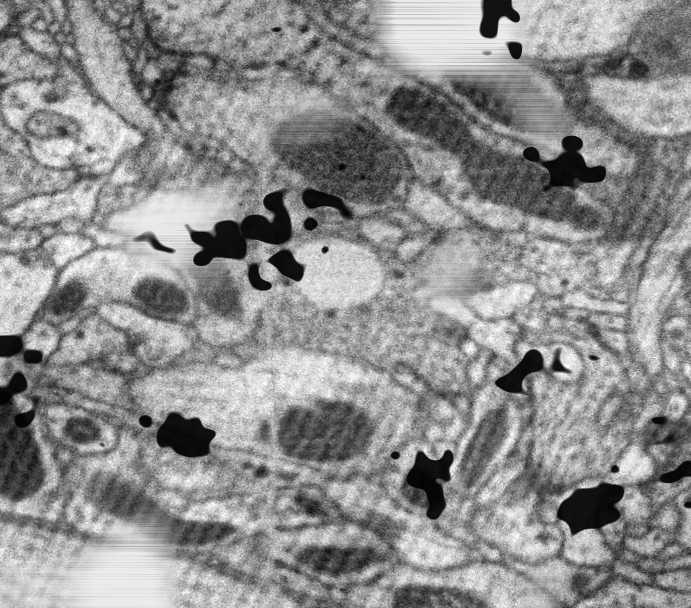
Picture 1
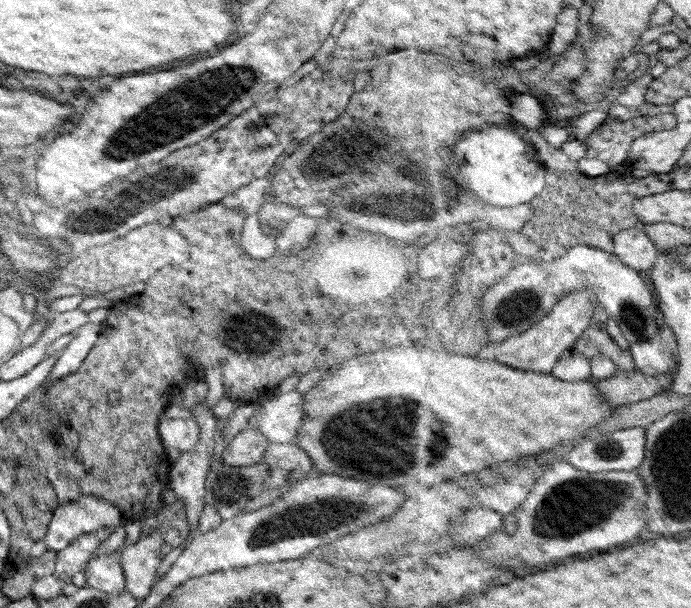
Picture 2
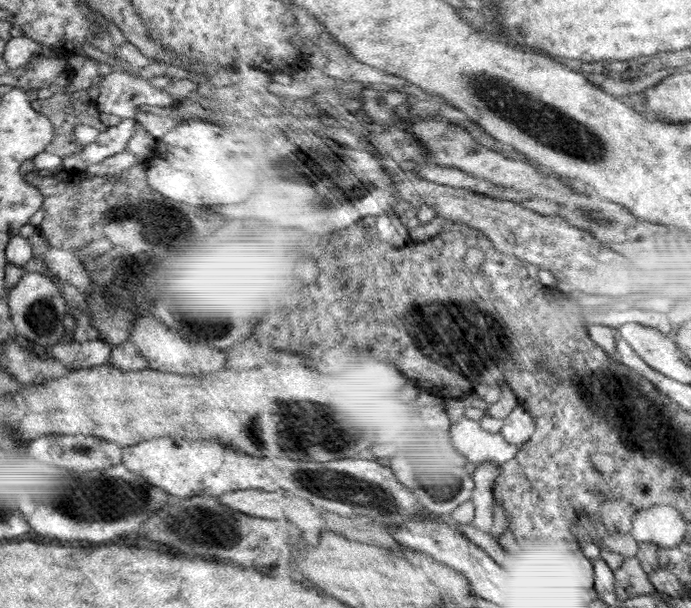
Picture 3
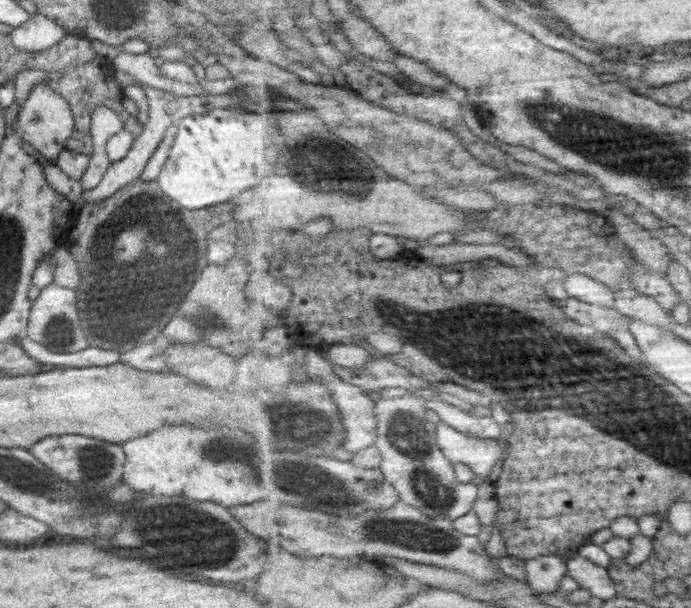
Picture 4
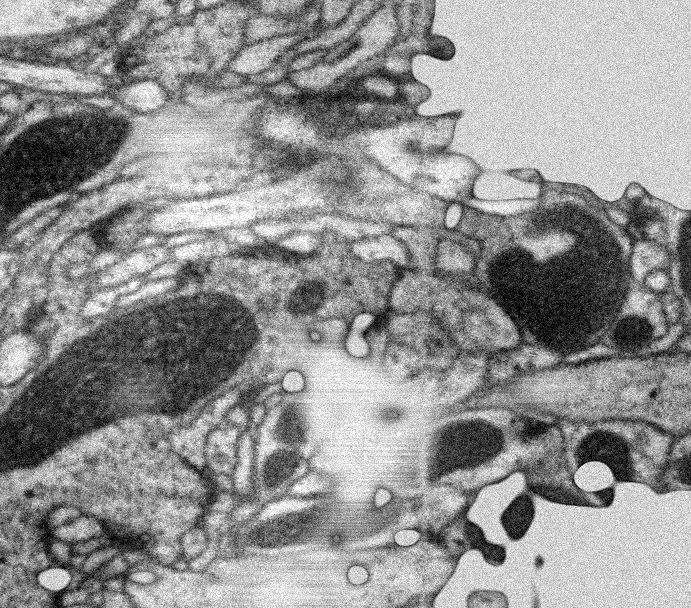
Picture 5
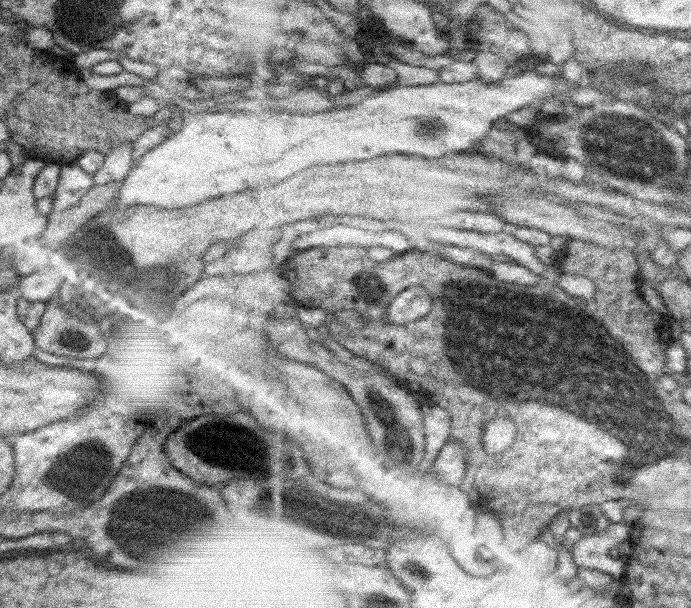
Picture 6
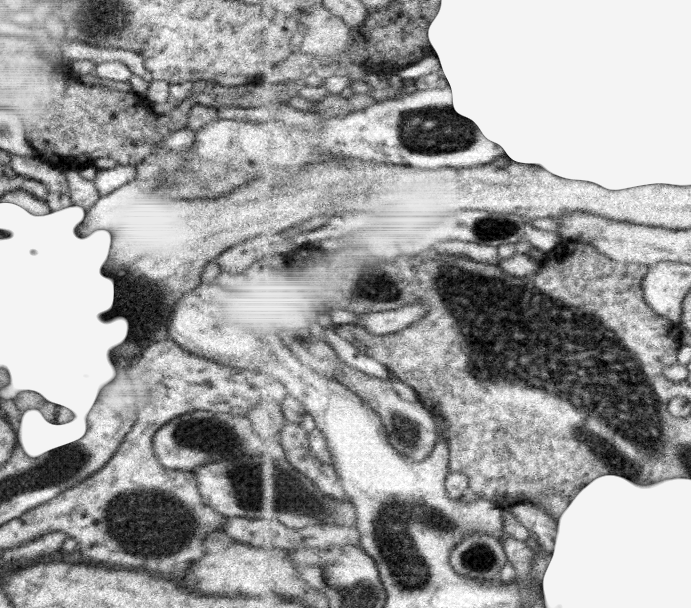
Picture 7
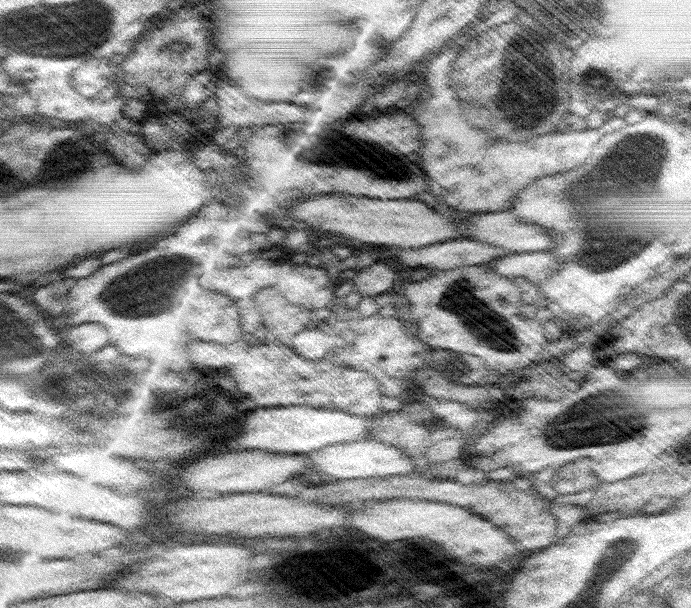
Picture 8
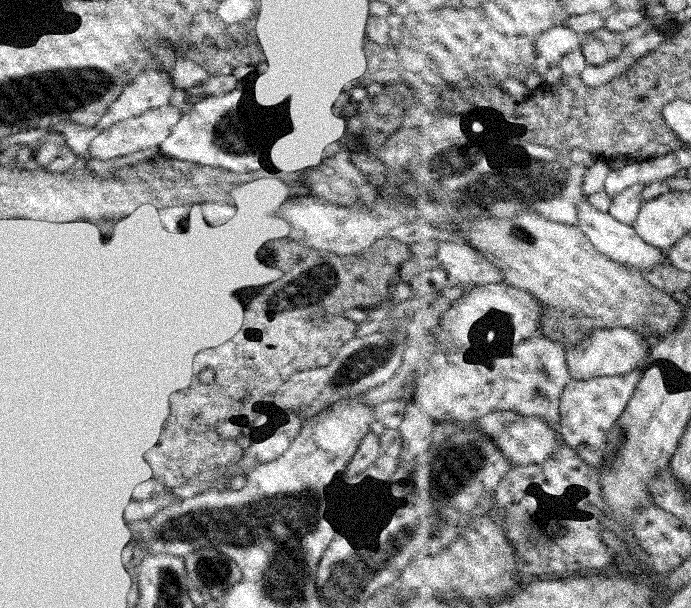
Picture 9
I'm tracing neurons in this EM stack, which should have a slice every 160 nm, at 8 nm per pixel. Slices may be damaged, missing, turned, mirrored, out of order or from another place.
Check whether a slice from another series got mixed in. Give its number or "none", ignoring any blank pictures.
8

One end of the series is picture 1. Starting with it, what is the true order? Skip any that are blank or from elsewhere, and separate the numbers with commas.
1, 2, 3, 4, 5, 6, 7, 9

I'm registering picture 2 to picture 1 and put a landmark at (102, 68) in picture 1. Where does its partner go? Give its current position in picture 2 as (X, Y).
(603, 82)

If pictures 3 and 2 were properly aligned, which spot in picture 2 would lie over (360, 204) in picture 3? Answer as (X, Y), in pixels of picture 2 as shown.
(333, 213)

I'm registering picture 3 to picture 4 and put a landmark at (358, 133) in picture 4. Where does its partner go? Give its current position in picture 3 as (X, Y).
(357, 135)

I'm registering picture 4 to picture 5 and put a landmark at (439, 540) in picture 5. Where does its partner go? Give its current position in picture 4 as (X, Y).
(257, 546)

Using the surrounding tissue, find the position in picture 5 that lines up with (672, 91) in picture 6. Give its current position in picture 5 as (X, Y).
(10, 96)

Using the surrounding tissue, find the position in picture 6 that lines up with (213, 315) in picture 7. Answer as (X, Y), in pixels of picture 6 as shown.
(205, 311)

